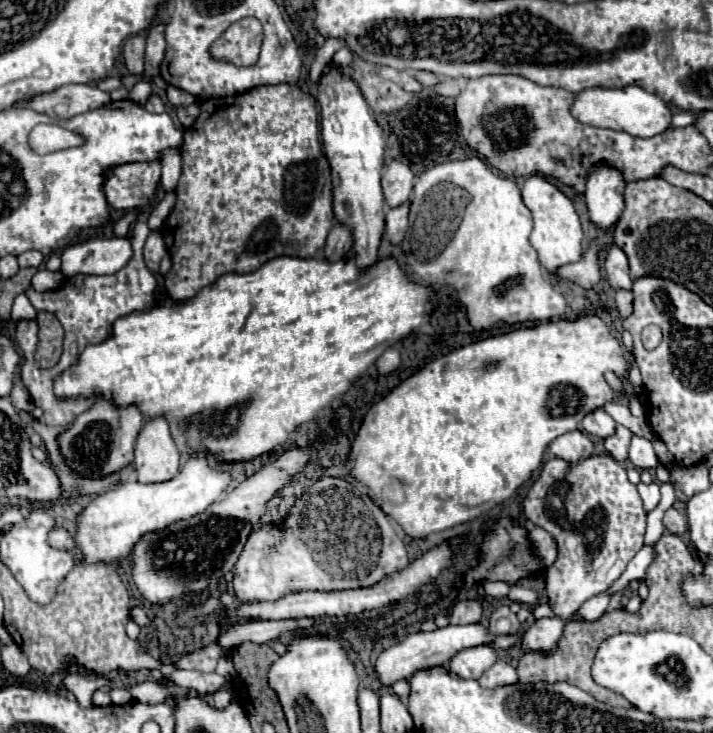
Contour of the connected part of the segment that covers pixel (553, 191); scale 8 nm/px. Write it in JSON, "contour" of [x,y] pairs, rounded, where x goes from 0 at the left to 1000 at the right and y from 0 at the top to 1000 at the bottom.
{"contour":[[[746,237],[738,243],[732,254],[732,273],[749,295],[749,314],[743,330],[755,344],[760,366],[777,371],[791,360],[811,357],[811,352],[816,349],[816,308],[805,276],[783,254],[777,254],[771,246],[766,246],[757,237]]]}

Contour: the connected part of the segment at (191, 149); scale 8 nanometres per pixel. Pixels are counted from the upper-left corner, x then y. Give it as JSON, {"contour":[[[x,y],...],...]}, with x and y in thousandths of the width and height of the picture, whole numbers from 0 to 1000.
{"contour":[[[393,115],[393,117],[362,117],[339,128],[328,131],[314,131],[314,134],[292,134],[292,136],[278,136],[281,145],[281,158],[275,166],[258,177],[258,196],[252,202],[255,207],[255,240],[247,254],[247,281],[238,289],[236,300],[224,311],[233,338],[241,347],[241,368],[230,377],[230,393],[238,401],[241,409],[264,409],[275,404],[286,390],[295,390],[309,379],[311,374],[320,371],[356,371],[362,368],[370,357],[387,352],[387,349],[418,349],[418,352],[438,352],[457,330],[457,322],[468,306],[468,289],[466,289],[466,254],[463,254],[463,226],[460,218],[452,207],[449,199],[449,183],[446,183],[446,150],[443,150],[443,136],[432,128],[424,126],[418,117],[407,115]]]}

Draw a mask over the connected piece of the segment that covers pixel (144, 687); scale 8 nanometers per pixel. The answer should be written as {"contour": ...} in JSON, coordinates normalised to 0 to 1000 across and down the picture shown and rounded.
{"contour":[[[205,928],[182,939],[185,952],[194,958],[205,958],[205,960],[224,960],[233,955],[238,944],[241,944],[238,936],[233,936],[230,930],[219,930],[219,928]]]}

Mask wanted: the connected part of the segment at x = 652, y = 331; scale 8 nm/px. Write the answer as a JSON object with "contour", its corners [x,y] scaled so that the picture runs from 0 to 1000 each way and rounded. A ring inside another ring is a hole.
{"contour":[[[906,445],[900,467],[903,467],[906,477],[917,477],[923,472],[923,467],[928,467],[928,450],[923,450],[923,445]]]}

